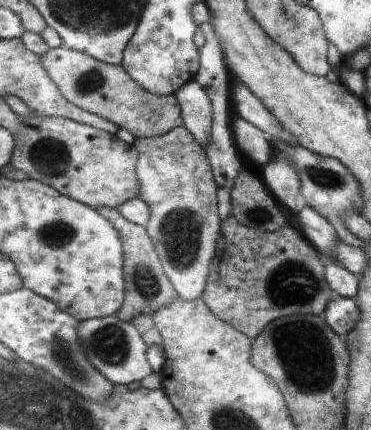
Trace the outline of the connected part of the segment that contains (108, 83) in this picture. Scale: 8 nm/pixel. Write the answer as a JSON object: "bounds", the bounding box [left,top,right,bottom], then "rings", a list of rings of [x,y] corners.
{"bounds":[42,45,183,139],"rings":[[[64,45],[48,48],[42,65],[72,105],[128,129],[135,139],[168,134],[183,125],[181,106],[176,95],[157,96],[142,88],[122,65],[105,64],[86,52],[71,50]]]}

